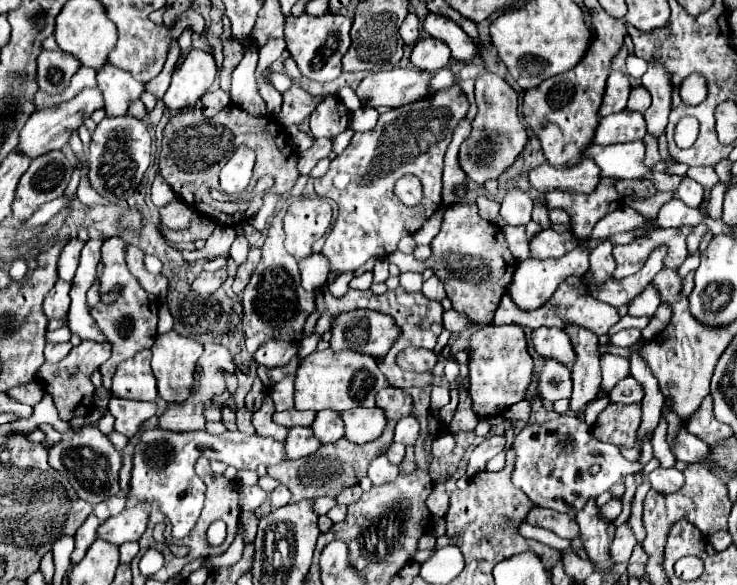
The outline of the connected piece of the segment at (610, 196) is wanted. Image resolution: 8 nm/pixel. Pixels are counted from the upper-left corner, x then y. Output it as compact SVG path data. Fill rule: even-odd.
M601 179L591 195L551 191L545 195L549 209L561 207L570 216L571 231L579 240L588 240L591 229L605 213L621 205L621 195L615 191L615 179Z

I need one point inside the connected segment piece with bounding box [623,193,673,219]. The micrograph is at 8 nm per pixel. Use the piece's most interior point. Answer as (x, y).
(648, 208)

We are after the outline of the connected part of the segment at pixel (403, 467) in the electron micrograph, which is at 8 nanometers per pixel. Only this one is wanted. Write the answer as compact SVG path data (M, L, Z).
M406 446L406 455L403 462L399 465L400 475L409 475L415 470L415 456L413 446Z

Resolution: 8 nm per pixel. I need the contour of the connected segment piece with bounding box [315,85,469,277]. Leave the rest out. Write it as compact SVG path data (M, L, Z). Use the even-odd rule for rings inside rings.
M451 85L445 89L435 91L431 99L423 99L419 103L411 103L405 107L389 109L387 113L379 115L377 127L367 133L355 133L349 147L337 155L331 161L331 167L325 177L315 179L315 191L321 193L321 197L329 197L337 203L339 215L333 225L333 229L327 235L325 241L325 255L329 257L331 263L331 275L341 273L341 271L355 271L361 267L369 257L389 257L395 249L397 243L405 235L413 235L415 231L421 229L421 225L435 213L435 207L441 207L441 165L443 165L443 155L447 145L451 143L453 129L457 123L467 115L469 101L467 95L463 93L461 85ZM403 175L417 175L423 183L423 201L417 207L407 207L403 205L397 195L393 193L395 181Z

